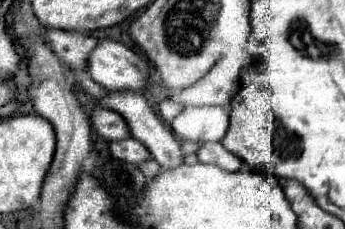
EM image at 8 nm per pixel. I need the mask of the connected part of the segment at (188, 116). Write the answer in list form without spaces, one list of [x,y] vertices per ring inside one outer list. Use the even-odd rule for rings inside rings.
[[[220,105],[182,109],[172,121],[172,129],[182,141],[222,141],[228,129],[228,109]]]

